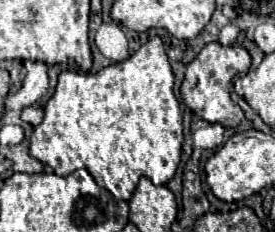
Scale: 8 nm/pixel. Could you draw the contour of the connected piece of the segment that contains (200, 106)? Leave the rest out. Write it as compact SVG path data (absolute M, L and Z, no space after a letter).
M209 43L201 49L201 53L189 63L185 71L185 79L181 85L181 97L183 103L201 119L209 123L219 123L223 127L237 127L243 119L241 107L237 107L231 101L231 85L233 77L239 75L241 71L247 71L251 67L251 57L247 49L233 45L233 47L223 47L221 43Z

